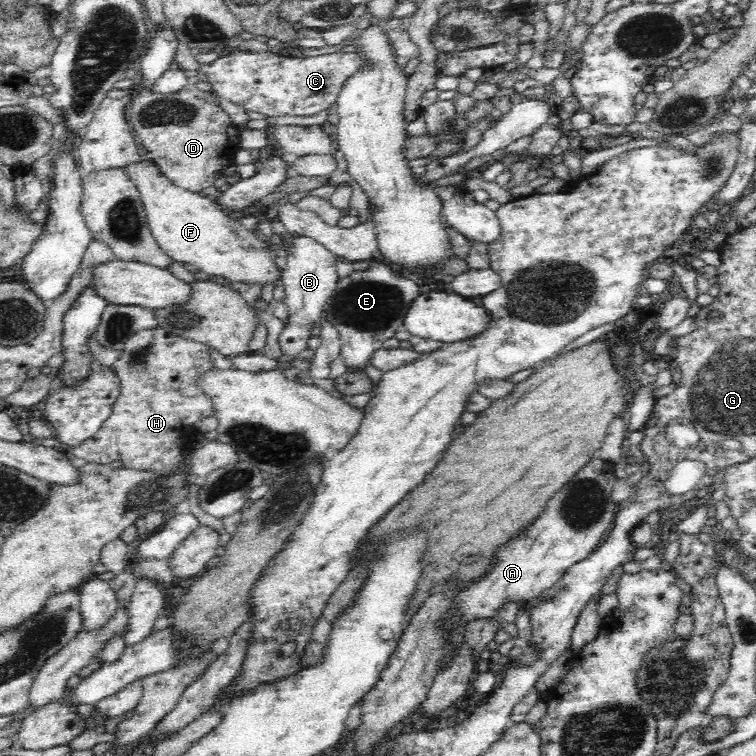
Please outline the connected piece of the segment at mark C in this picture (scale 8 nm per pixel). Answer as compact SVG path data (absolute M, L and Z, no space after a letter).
M236 50L226 56L220 54L219 58L212 62L202 62L199 73L208 77L212 85L212 92L216 97L229 100L234 104L241 105L246 111L262 113L264 116L312 116L326 108L330 108L336 102L344 82L356 70L362 62L359 61L358 53L345 53L338 50L334 54L316 57L285 57L274 52L244 52Z

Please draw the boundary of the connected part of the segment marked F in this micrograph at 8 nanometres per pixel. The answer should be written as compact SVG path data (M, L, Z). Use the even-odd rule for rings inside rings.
M152 160L127 163L123 171L140 193L155 241L171 260L190 262L198 270L220 280L226 278L231 282L257 283L261 286L278 283L281 271L274 263L274 255L252 231L222 212L215 199L176 186L162 175Z

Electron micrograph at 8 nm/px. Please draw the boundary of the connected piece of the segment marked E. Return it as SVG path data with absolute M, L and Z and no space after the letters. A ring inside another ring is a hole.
M378 260L369 264L368 269L354 271L339 279L324 306L326 319L338 329L340 335L340 357L352 369L365 369L370 354L382 347L385 340L395 336L403 324L407 307L420 292L414 279L403 276L396 266Z

